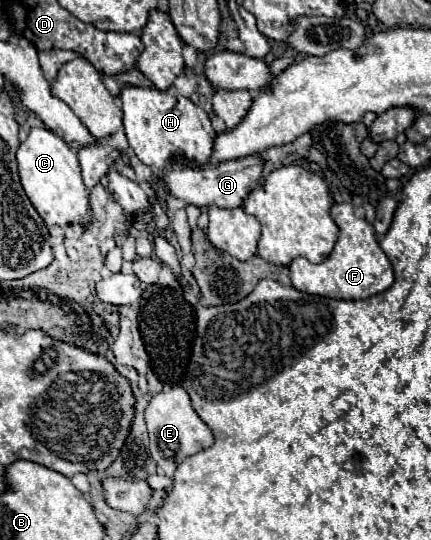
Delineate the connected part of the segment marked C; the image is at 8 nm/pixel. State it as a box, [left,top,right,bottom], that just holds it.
[17,128,91,224]

